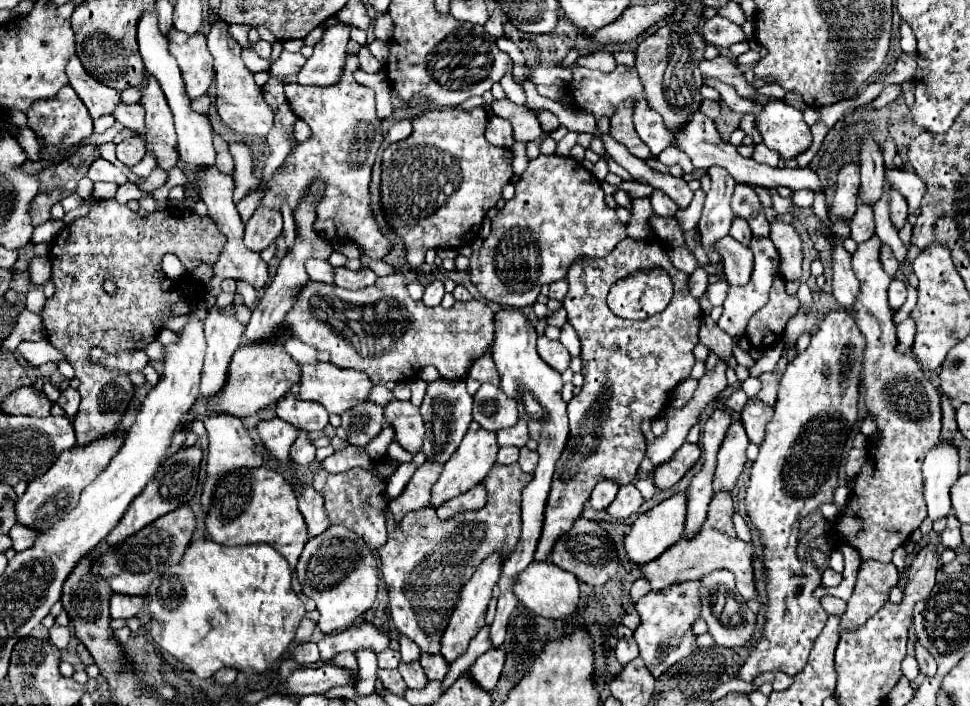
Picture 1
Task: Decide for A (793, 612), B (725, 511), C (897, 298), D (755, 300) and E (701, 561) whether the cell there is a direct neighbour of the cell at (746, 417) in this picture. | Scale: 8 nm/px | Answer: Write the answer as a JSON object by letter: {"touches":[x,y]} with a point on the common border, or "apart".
{"A":{"touches":[766,427]},"B":"apart","C":"apart","D":"apart","E":"apart"}

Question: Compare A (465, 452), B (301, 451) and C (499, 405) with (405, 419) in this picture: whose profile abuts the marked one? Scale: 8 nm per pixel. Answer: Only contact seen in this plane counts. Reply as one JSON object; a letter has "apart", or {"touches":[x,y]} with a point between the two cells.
{"A":"apart","B":"apart","C":"apart"}

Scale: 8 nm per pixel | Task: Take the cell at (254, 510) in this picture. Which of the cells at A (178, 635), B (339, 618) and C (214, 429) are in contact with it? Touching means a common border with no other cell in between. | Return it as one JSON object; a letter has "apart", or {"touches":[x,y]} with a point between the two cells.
{"A":{"touches":[254,543]},"B":{"touches":[300,555]},"C":{"touches":[223,474]}}

